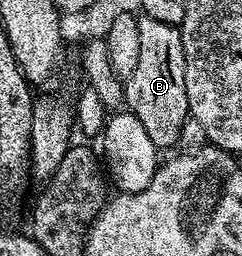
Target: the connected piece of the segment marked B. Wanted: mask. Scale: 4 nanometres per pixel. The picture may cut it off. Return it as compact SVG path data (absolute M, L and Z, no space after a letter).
M138 17L139 32L139 64L124 79L124 105L127 110L139 118L144 131L151 136L152 143L158 148L164 146L177 146L181 138L181 129L185 122L190 121L189 105L187 104L187 84L185 83L185 53L183 52L183 40L181 31L171 24L163 24L163 20Z

